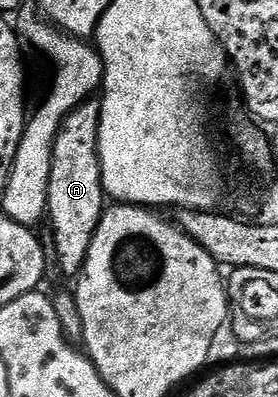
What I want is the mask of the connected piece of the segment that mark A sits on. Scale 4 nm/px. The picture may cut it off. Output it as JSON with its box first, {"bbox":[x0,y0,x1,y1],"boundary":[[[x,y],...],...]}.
{"bbox":[47,97,105,277],"boundary":[[[88,97],[64,117],[53,145],[53,161],[47,190],[49,235],[54,239],[61,266],[67,277],[78,276],[85,265],[93,233],[105,210],[105,192],[99,160],[99,105]]]}

